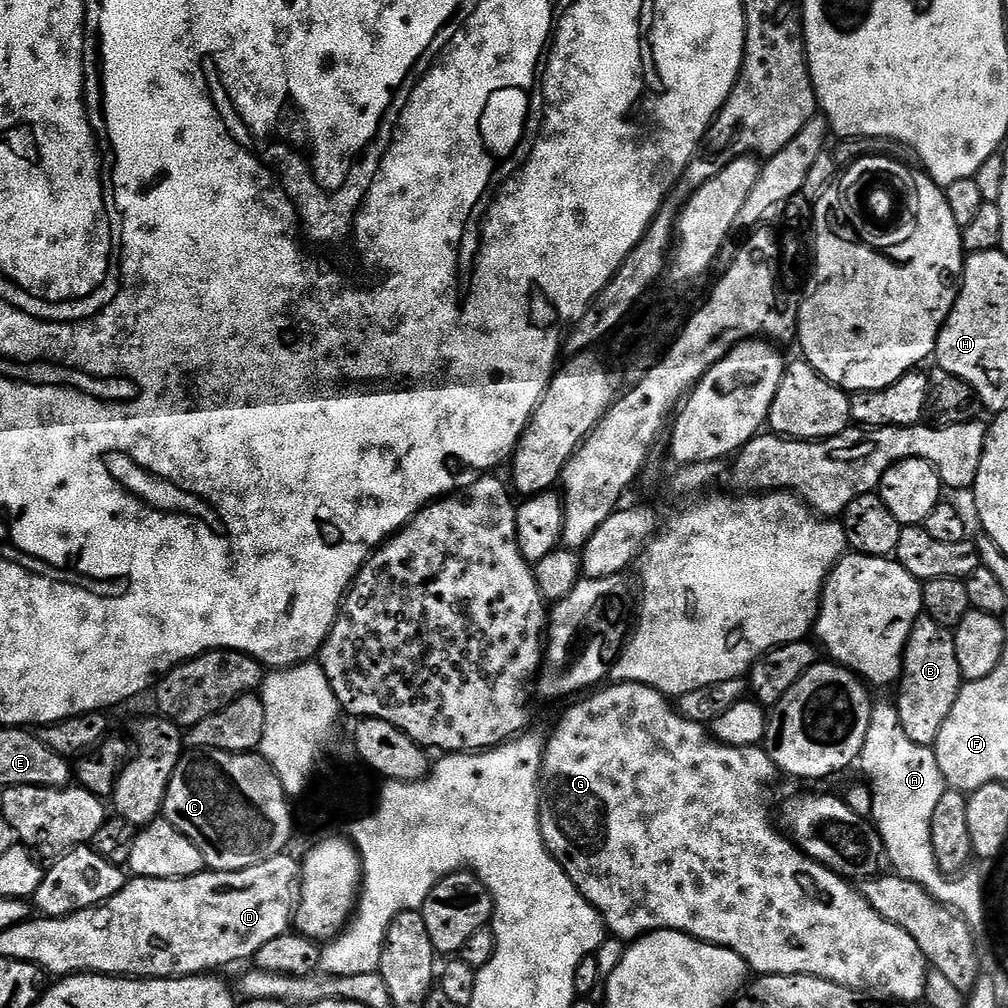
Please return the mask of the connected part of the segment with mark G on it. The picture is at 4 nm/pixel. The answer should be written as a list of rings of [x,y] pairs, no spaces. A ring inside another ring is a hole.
[[[609,683],[609,688],[601,687],[585,700],[577,699],[573,708],[568,708],[560,716],[552,736],[547,737],[544,756],[540,759],[540,787],[538,789],[538,817],[540,833],[546,850],[566,870],[570,882],[586,898],[590,906],[604,919],[605,929],[615,939],[631,942],[650,932],[684,932],[695,940],[717,944],[734,950],[748,963],[753,973],[765,976],[817,976],[834,982],[838,986],[853,988],[872,998],[901,1000],[904,1004],[923,1001],[926,978],[930,965],[925,960],[918,942],[906,934],[894,922],[886,922],[866,902],[859,891],[837,872],[832,872],[818,861],[811,860],[800,851],[779,827],[772,825],[768,812],[764,809],[764,791],[775,782],[778,771],[774,762],[764,752],[763,747],[735,748],[720,743],[711,735],[705,725],[690,722],[675,707],[669,697],[648,688],[645,684]]]

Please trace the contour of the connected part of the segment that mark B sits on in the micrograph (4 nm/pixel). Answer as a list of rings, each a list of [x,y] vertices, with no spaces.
[[[921,614],[914,622],[904,647],[904,662],[900,666],[898,681],[900,693],[894,697],[902,730],[906,730],[908,737],[918,742],[918,746],[935,745],[938,730],[942,730],[942,722],[950,718],[950,710],[954,710],[961,687],[955,635]]]

